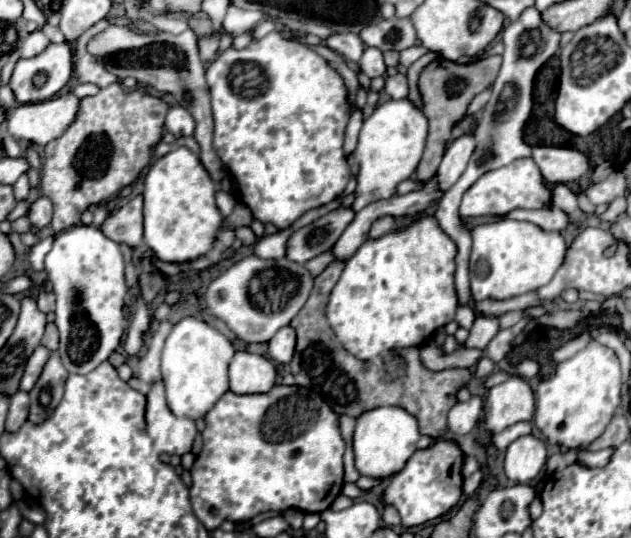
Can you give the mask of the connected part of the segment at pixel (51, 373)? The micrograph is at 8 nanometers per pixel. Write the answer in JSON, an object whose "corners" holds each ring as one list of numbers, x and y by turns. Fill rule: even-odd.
{"corners":[[51,354,41,378,37,380,35,388,29,392,31,404,29,404,29,416,27,420,33,424,45,422,53,414,53,410,59,406,65,390,65,380,69,372,63,368,61,360]]}

